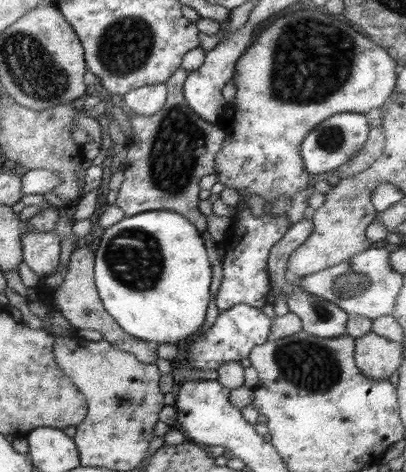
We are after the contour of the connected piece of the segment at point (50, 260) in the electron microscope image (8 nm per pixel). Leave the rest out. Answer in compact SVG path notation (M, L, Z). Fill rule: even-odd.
M23 230L20 234L22 262L39 278L50 277L58 268L60 238L53 232Z

